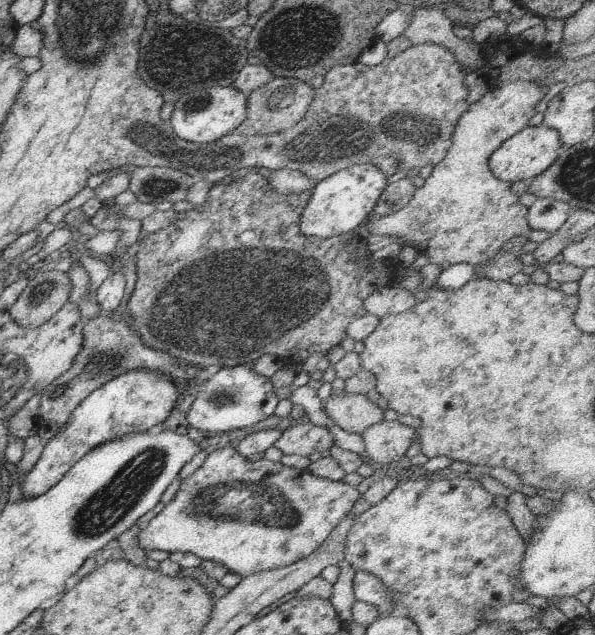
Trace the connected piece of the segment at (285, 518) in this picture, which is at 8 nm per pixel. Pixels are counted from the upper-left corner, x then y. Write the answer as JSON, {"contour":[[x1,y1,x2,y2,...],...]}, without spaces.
{"contour":[[224,447,211,452,205,462,203,462,203,466,195,474,191,474,189,478,181,481,181,488,175,494,175,498,169,504,165,505,161,513,157,514,155,518,141,528,137,540,139,540,139,546,145,552,148,549,163,550,163,552,169,552,169,554,173,554,174,552,191,552,191,554,195,554,201,560,213,560,217,564,223,564,229,570,228,572,234,572,243,579,259,571,285,567,303,557,309,556,320,544,323,544,323,541,333,532,333,529,339,526,341,520,349,515,349,512,351,512,351,509,359,498,361,498,361,494,357,490,357,487,343,483,343,481,319,478,313,476,307,468,297,470,295,467,287,467,281,464,281,462,268,461,264,458,256,462,249,462,244,456,239,455,239,452,233,447]]}

